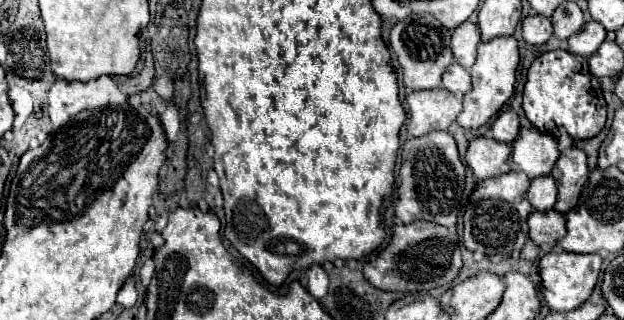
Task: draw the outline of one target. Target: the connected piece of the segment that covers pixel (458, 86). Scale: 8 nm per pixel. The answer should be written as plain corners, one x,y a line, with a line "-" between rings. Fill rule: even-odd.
451,64
443,74
443,88
447,88
453,94
467,94
471,90
471,74
459,64

